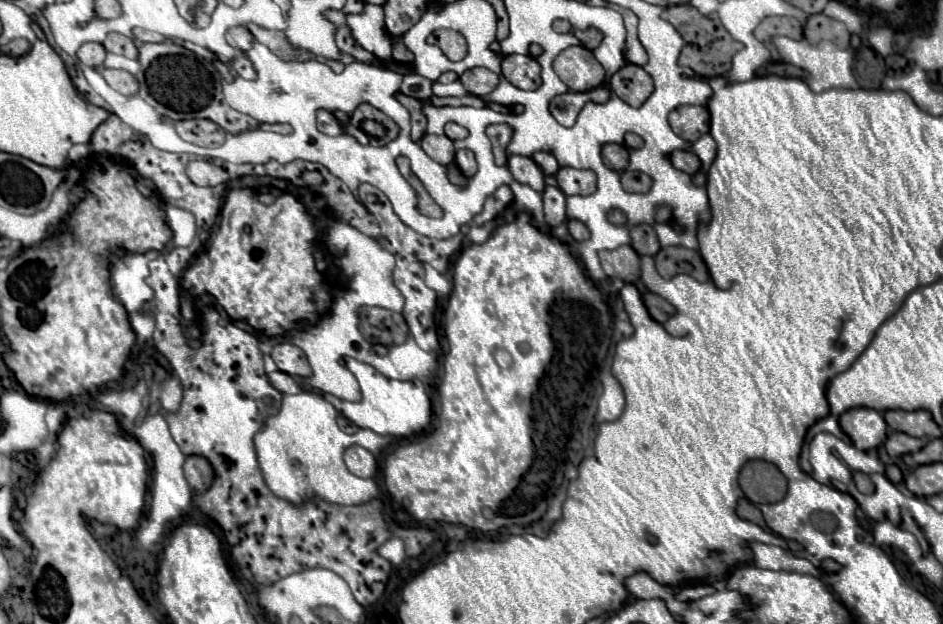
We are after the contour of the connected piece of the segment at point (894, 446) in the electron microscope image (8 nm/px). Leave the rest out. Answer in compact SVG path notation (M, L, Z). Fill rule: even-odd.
M891 433L885 441L885 449L889 453L889 457L901 457L905 453L913 453L917 449L921 449L923 441L905 433Z

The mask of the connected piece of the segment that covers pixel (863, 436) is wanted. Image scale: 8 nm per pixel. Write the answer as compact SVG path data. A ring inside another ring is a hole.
M849 409L839 417L839 427L851 437L857 449L879 447L887 437L887 423L875 409Z

